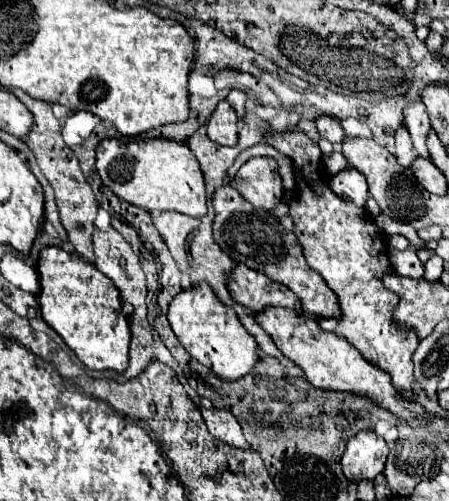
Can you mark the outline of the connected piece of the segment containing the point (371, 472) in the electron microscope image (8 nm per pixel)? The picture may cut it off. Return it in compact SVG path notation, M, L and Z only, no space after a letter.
M358 432L354 434L344 450L342 466L348 480L374 480L382 474L388 456L388 446L384 438L376 432Z

